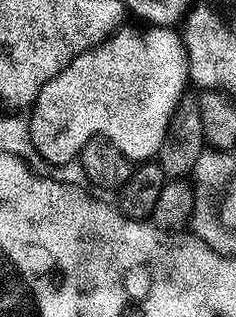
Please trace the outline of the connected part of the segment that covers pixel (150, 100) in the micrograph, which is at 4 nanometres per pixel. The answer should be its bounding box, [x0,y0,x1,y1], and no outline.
[28,25,190,166]

